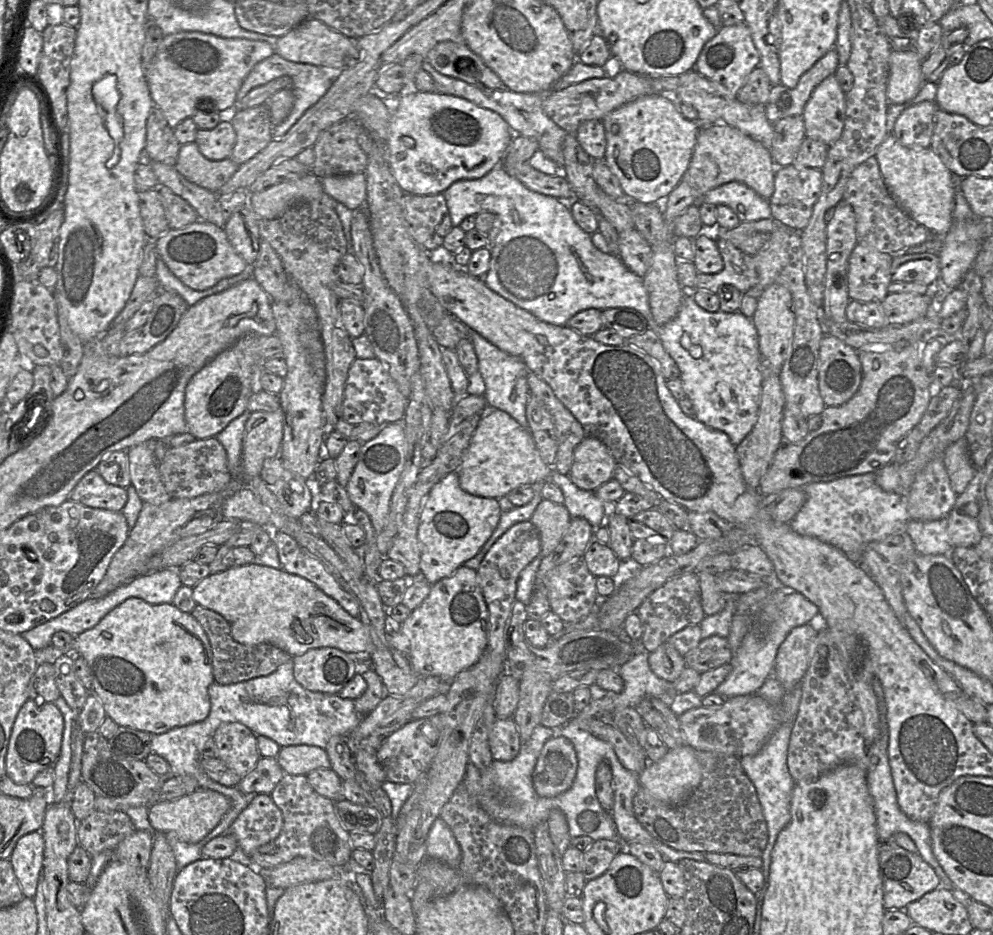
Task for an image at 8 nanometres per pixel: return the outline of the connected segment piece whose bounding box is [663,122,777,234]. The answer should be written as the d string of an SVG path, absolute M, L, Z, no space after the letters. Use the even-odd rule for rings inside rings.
M724 122L702 125L689 166L677 186L665 197L664 220L673 234L674 220L707 191L731 181L746 184L769 200L774 192L776 165L771 150Z

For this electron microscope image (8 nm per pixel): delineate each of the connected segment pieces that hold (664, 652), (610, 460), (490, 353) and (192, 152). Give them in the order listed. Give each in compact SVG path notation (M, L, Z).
M667 641L649 653L648 663L658 677L672 683L686 667L685 657Z
M586 436L575 448L567 474L580 489L595 491L613 478L617 462L608 447L598 438Z
M471 330L471 341L474 345L485 386L485 398L491 408L501 409L510 414L521 426L529 428L526 416L526 406L530 396L528 386L528 374L530 371L525 363L516 356L513 356L492 344L478 332Z
M195 142L181 145L175 165L187 180L214 193L219 192L239 167L230 158L219 161L207 159Z

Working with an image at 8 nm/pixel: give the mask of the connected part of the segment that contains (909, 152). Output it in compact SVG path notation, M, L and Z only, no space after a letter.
M888 134L876 151L876 159L885 184L899 207L935 236L947 234L954 224L955 178L940 157L931 149L903 146Z

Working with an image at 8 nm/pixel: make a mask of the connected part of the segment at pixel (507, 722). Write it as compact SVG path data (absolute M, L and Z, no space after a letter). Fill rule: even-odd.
M497 718L489 733L489 746L494 760L511 761L516 758L521 738L513 718Z

